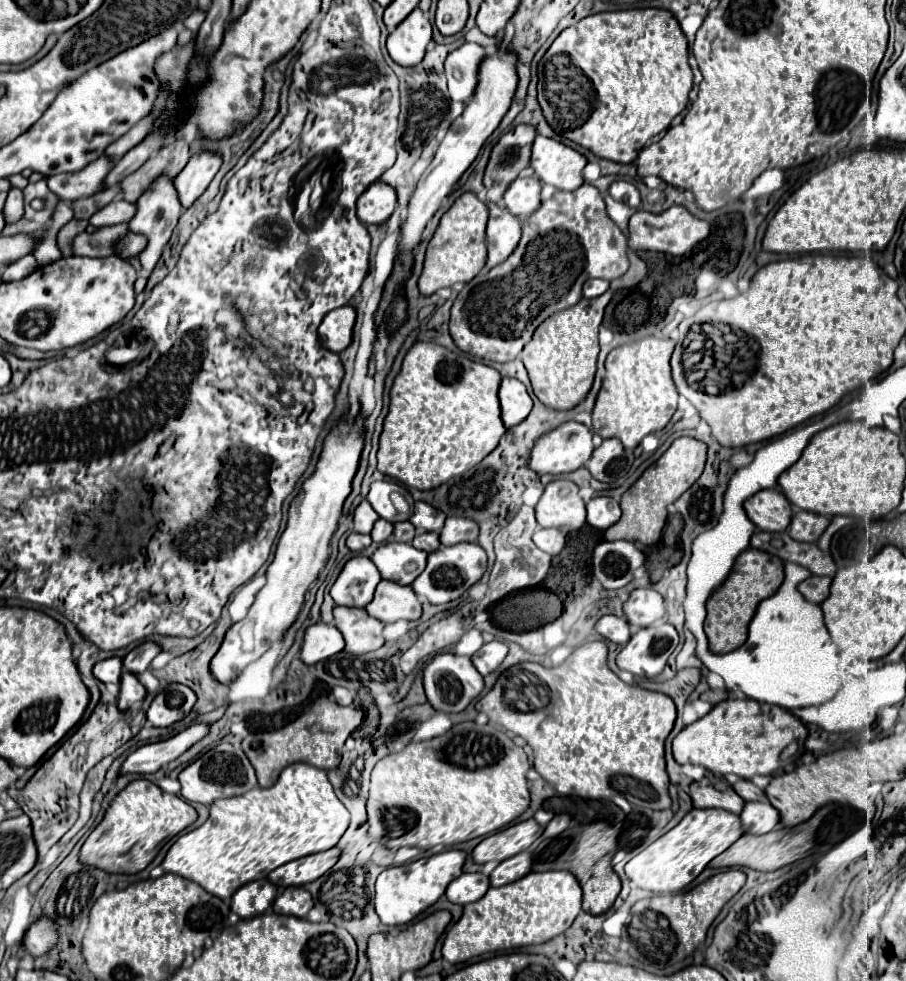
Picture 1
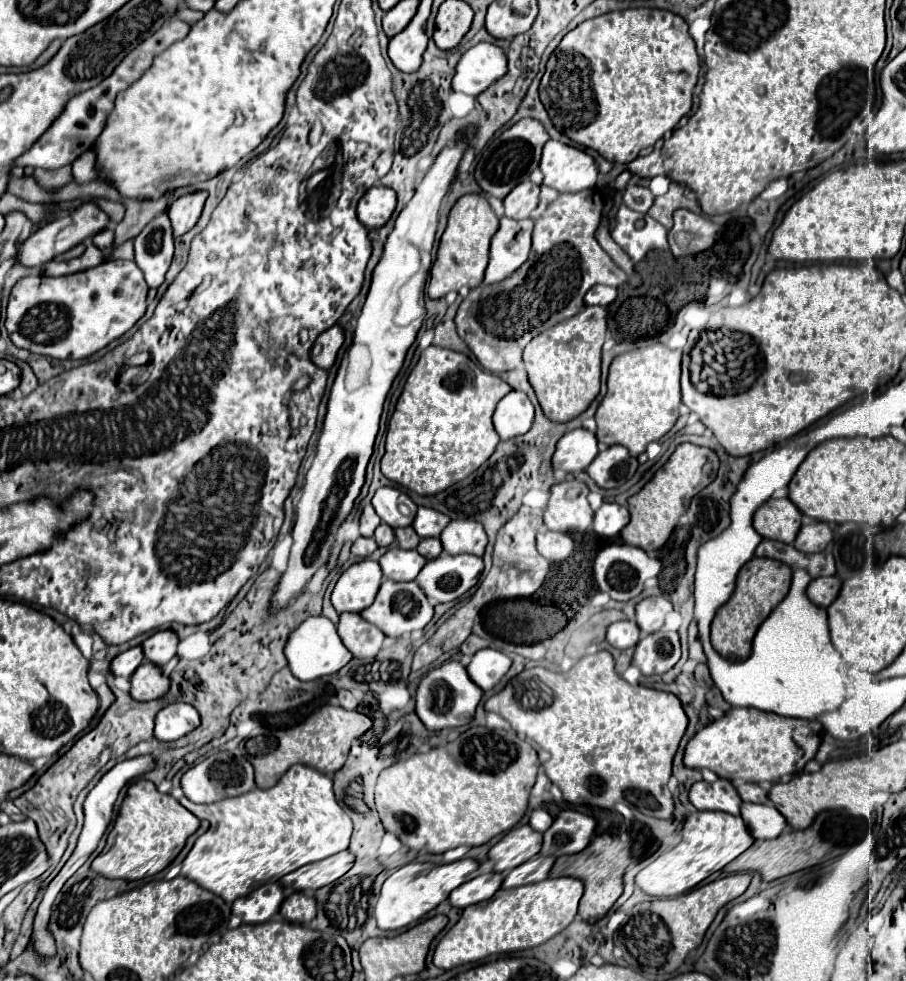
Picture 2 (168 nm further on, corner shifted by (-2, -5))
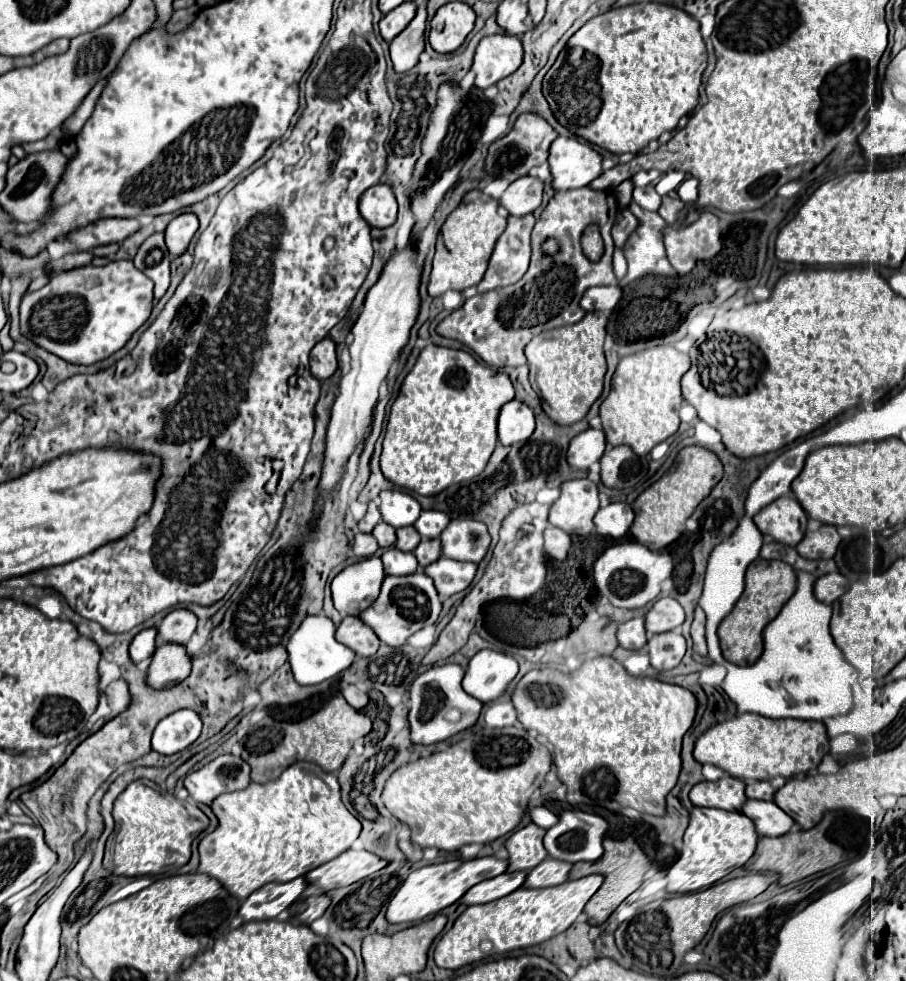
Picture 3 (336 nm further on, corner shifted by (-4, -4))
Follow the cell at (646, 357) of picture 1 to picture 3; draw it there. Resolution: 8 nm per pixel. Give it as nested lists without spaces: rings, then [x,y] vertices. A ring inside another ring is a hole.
[[[655,346],[621,358],[611,392],[601,404],[601,422],[605,438],[611,446],[629,446],[637,456],[647,456],[653,446],[673,436],[679,428],[679,408],[683,402],[681,396],[681,378],[689,370],[691,360],[687,354],[679,352],[675,346]]]

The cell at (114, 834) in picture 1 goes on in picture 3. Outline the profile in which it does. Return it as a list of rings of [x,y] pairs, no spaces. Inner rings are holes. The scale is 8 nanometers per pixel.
[[[135,780],[131,782],[125,792],[119,794],[113,808],[115,818],[115,846],[113,854],[107,854],[105,866],[111,868],[111,872],[121,876],[145,876],[145,874],[163,874],[165,870],[171,872],[175,868],[181,868],[191,858],[191,844],[193,840],[209,826],[209,818],[197,808],[193,802],[181,802],[175,796],[169,796],[167,792],[161,792],[159,786],[151,780]]]

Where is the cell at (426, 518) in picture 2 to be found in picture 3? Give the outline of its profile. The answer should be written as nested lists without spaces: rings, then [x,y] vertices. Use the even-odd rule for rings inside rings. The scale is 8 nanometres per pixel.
[[[423,510],[419,520],[415,522],[415,528],[419,532],[421,539],[439,538],[439,534],[447,528],[449,516],[437,510]]]

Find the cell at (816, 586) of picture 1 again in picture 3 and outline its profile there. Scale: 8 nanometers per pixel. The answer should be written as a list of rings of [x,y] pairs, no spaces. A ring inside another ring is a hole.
[[[839,572],[825,574],[815,582],[815,596],[825,604],[833,604],[847,590],[847,578]]]

